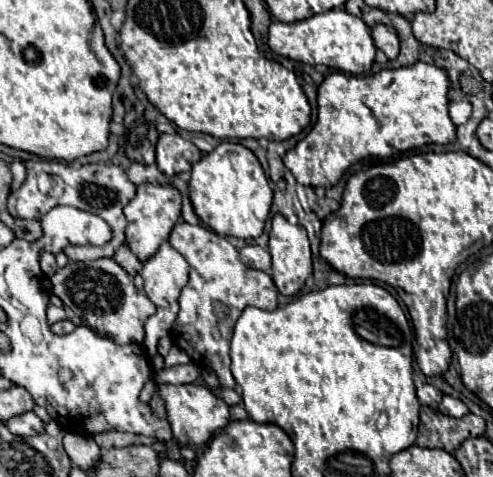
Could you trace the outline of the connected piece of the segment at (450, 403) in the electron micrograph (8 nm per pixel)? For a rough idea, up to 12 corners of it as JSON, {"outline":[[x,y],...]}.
{"outline":[[447,397],[441,411],[451,417],[467,413],[459,399]]}

